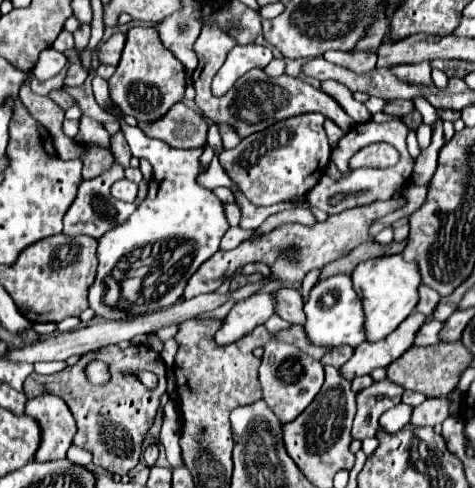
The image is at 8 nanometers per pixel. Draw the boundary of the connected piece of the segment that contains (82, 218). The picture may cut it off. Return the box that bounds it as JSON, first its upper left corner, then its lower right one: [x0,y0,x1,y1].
[63,164,137,240]

